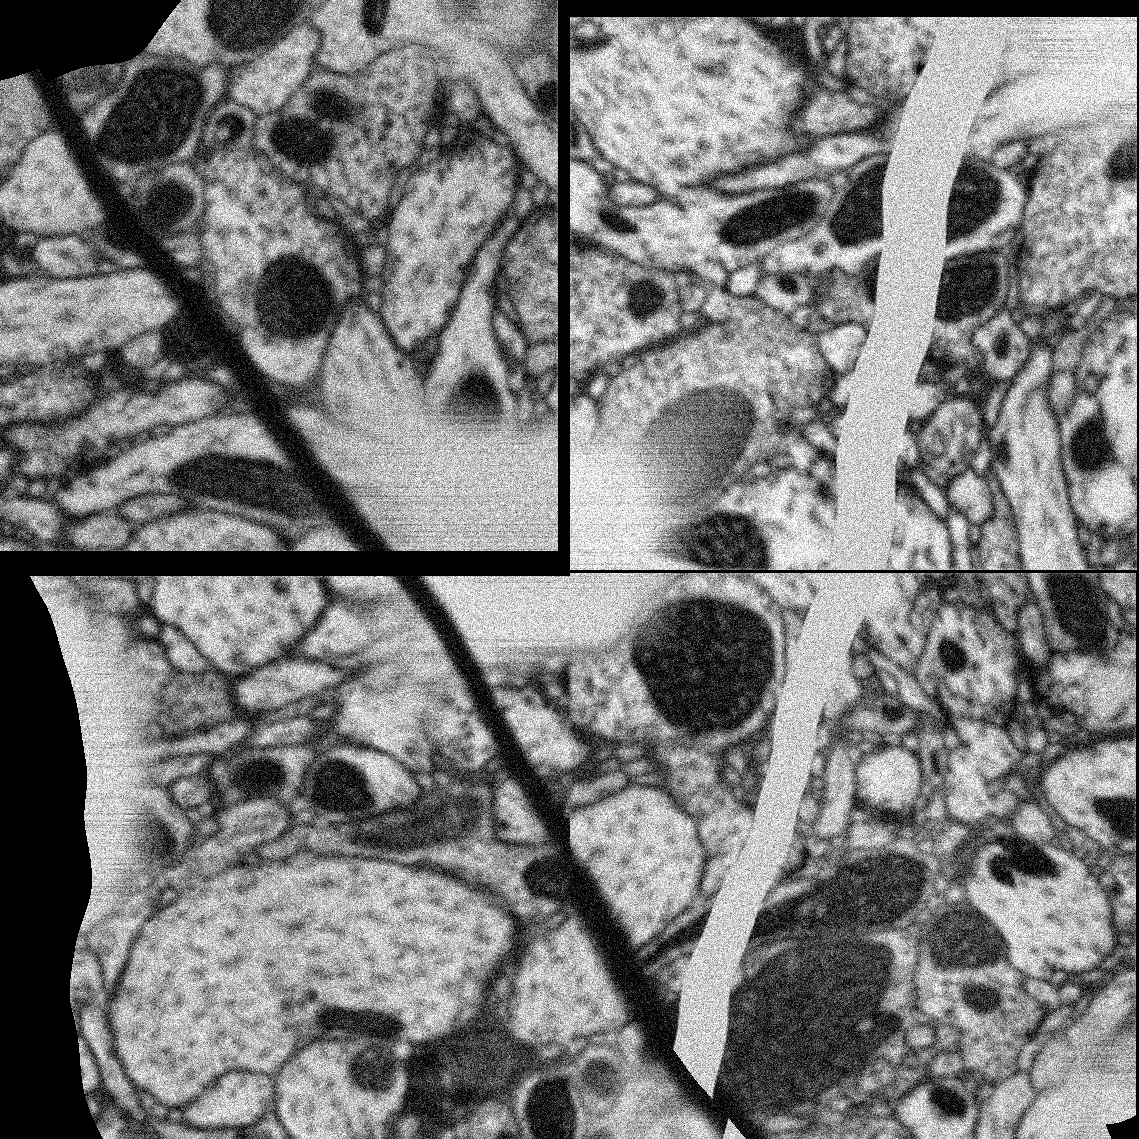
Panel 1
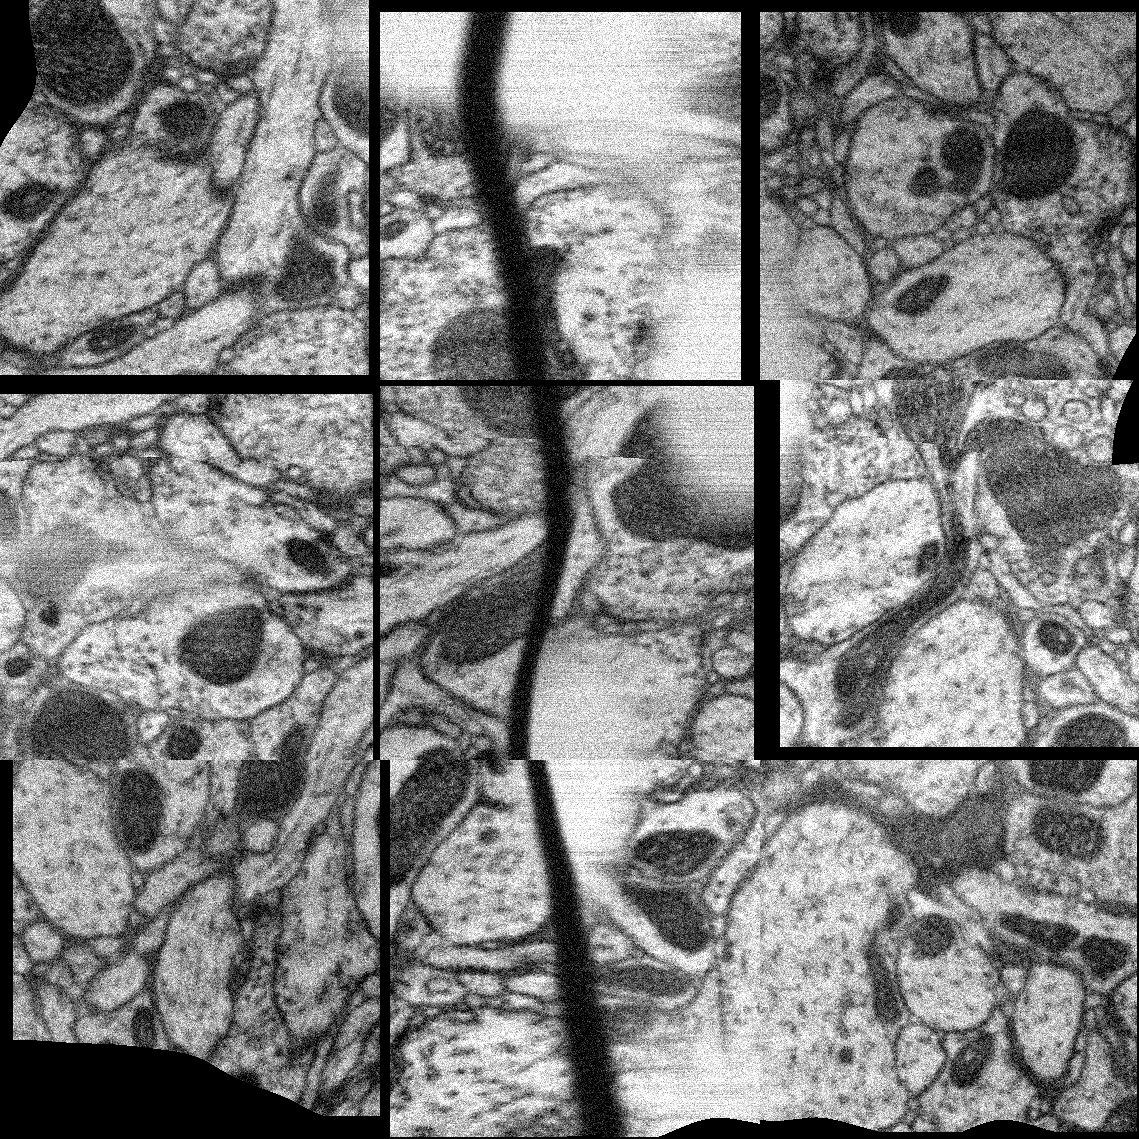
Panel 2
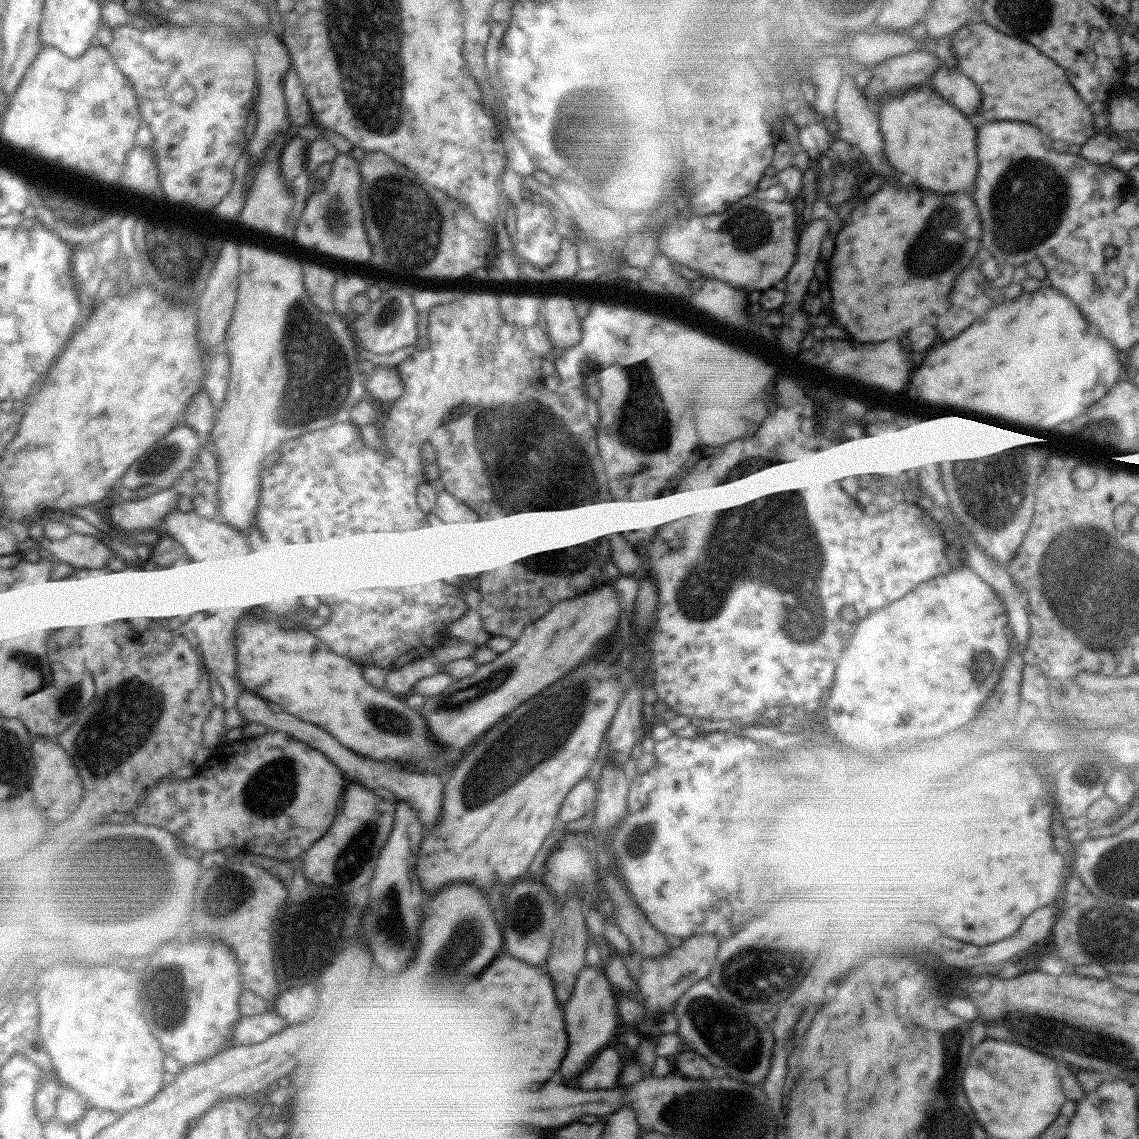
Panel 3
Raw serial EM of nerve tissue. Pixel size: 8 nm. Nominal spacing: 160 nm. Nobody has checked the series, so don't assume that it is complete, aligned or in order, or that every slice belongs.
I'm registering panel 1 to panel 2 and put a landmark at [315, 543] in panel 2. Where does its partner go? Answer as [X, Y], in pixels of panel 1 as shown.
[434, 334]

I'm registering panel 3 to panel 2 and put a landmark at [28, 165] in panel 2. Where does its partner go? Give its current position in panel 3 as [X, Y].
[35, 291]

